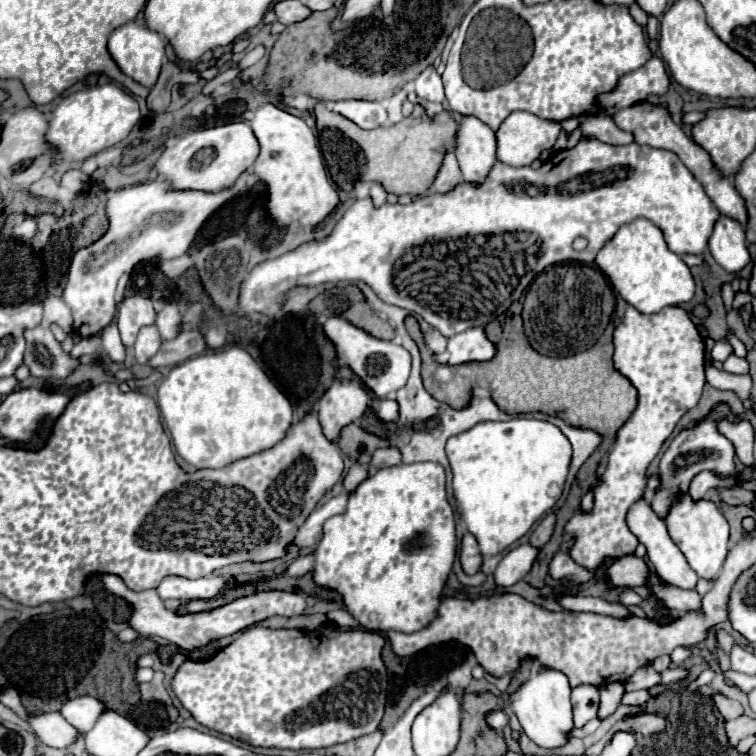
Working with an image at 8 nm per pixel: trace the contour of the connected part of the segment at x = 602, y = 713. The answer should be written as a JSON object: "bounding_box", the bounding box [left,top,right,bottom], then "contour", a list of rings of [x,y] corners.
{"bounding_box":[599,682,625,718],"contour":[[[609,682],[601,688],[601,710],[599,710],[599,718],[607,718],[611,716],[617,706],[621,704],[621,698],[625,694],[625,688],[621,682]]]}

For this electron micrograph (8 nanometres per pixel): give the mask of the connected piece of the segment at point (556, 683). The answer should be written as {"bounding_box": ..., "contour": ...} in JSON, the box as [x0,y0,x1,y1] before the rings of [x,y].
{"bounding_box":[509,666,573,748],"contour":[[[541,666],[537,672],[529,676],[527,682],[523,682],[513,694],[509,694],[509,702],[513,712],[517,714],[525,734],[543,748],[557,748],[563,746],[567,740],[569,730],[573,728],[573,712],[569,702],[571,686],[563,672],[551,670],[547,666]]]}

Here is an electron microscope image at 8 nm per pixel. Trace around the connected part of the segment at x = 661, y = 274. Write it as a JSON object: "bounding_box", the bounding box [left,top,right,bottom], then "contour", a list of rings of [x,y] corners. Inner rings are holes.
{"bounding_box":[595,218,695,314],"contour":[[[645,218],[621,226],[613,240],[597,254],[595,264],[607,274],[621,298],[643,314],[655,314],[665,306],[681,306],[695,294],[695,280],[689,266],[669,250],[663,232]]]}

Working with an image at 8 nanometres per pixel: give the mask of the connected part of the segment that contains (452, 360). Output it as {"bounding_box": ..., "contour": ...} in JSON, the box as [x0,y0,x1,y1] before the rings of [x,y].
{"bounding_box":[447,326,495,366],"contour":[[[483,326],[467,328],[461,334],[455,334],[449,338],[449,360],[447,364],[457,366],[465,362],[487,362],[495,358],[495,344],[485,336]]]}

